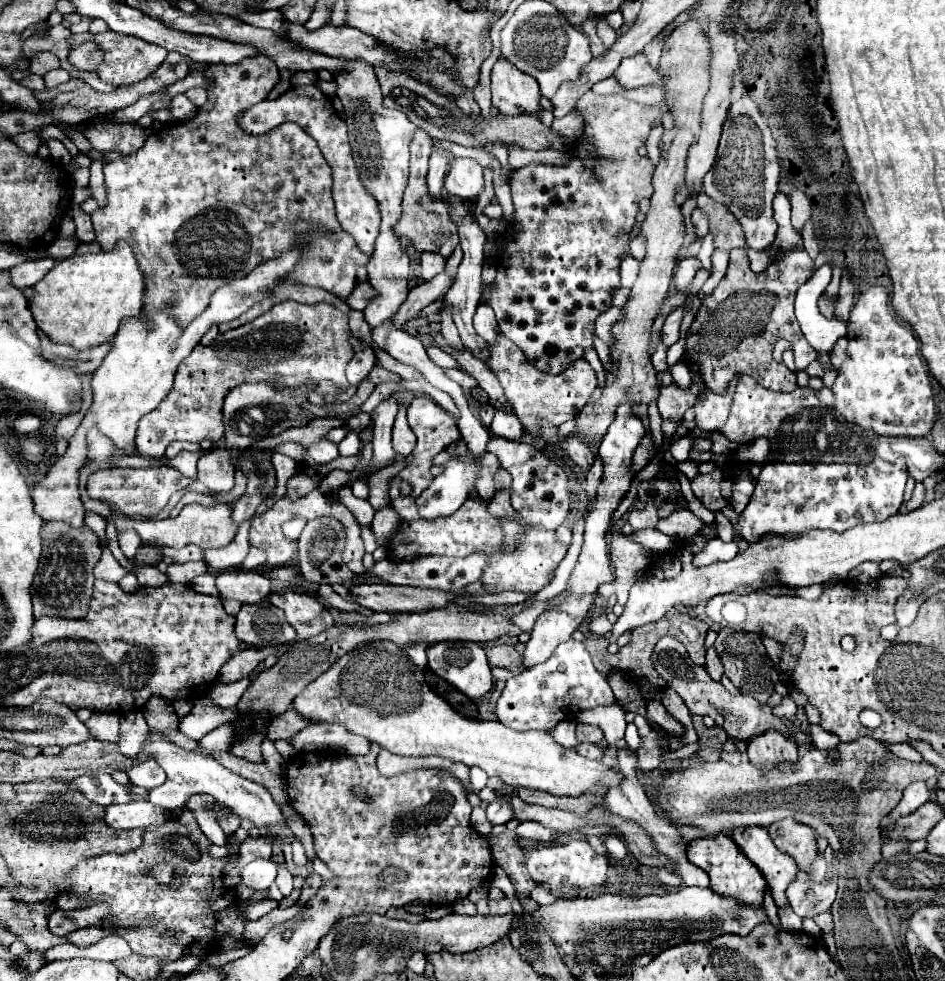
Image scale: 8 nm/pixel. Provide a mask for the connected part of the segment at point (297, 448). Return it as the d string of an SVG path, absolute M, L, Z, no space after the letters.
M289 442L289 443L284 443L276 446L273 452L282 453L298 461L302 461L302 458L305 454L305 449L302 445L298 443Z

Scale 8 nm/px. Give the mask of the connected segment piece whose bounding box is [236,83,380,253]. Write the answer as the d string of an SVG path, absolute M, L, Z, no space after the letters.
M312 83L310 85L290 87L278 99L274 99L274 101L264 99L264 101L256 103L254 107L242 111L236 117L236 121L238 121L238 125L242 125L242 131L246 131L248 135L262 135L262 133L278 127L282 121L294 121L310 137L314 137L320 145L320 151L322 151L324 159L332 167L332 179L334 179L332 197L334 197L334 203L336 203L336 215L338 215L338 221L340 221L342 229L356 239L358 247L364 253L374 251L374 239L378 237L378 229L380 229L378 201L372 199L372 195L366 191L366 187L362 187L362 181L358 177L358 169L356 169L356 163L354 163L354 157L352 157L352 149L348 145L346 123L334 111L334 105L332 105L330 97L326 97Z

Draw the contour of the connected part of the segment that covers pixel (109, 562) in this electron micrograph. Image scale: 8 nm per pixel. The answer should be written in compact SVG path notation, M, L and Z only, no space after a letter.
M101 545L102 555L94 567L94 575L104 581L120 581L128 571L115 559L107 545Z

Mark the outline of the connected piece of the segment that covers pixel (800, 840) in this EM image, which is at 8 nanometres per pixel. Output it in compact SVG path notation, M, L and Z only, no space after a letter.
M782 819L768 827L768 833L774 841L774 845L794 857L800 871L806 871L806 867L816 857L816 839L814 829L808 825L802 825L794 819Z

